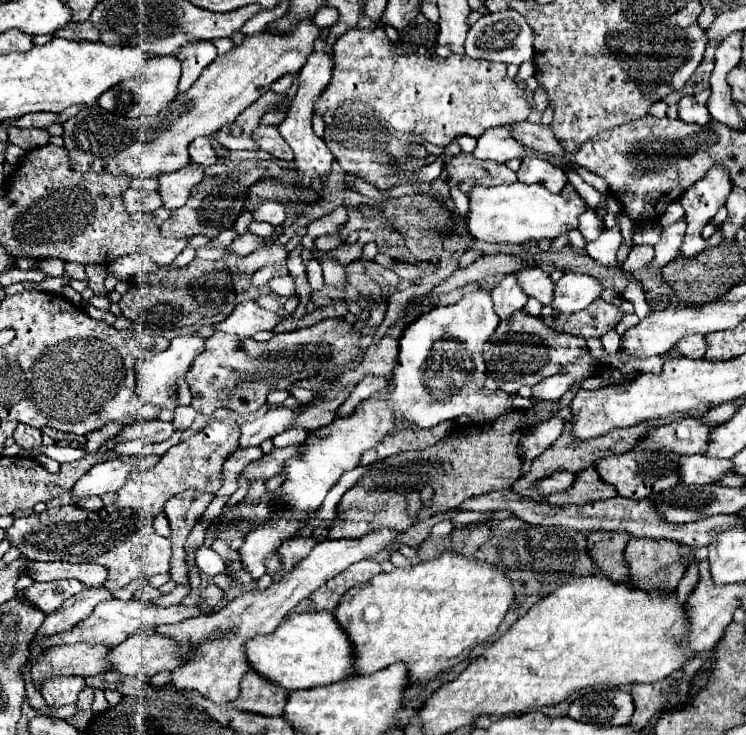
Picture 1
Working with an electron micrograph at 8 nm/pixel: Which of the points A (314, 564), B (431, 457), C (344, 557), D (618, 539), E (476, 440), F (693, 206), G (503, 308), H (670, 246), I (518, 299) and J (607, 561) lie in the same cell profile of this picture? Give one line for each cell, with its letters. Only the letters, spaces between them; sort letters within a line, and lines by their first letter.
A C
B E
D J
F
G I
H

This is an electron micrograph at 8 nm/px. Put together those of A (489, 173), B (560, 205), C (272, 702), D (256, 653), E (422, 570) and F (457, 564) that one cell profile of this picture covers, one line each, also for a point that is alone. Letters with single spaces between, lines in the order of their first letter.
A
B
C
D
E F

